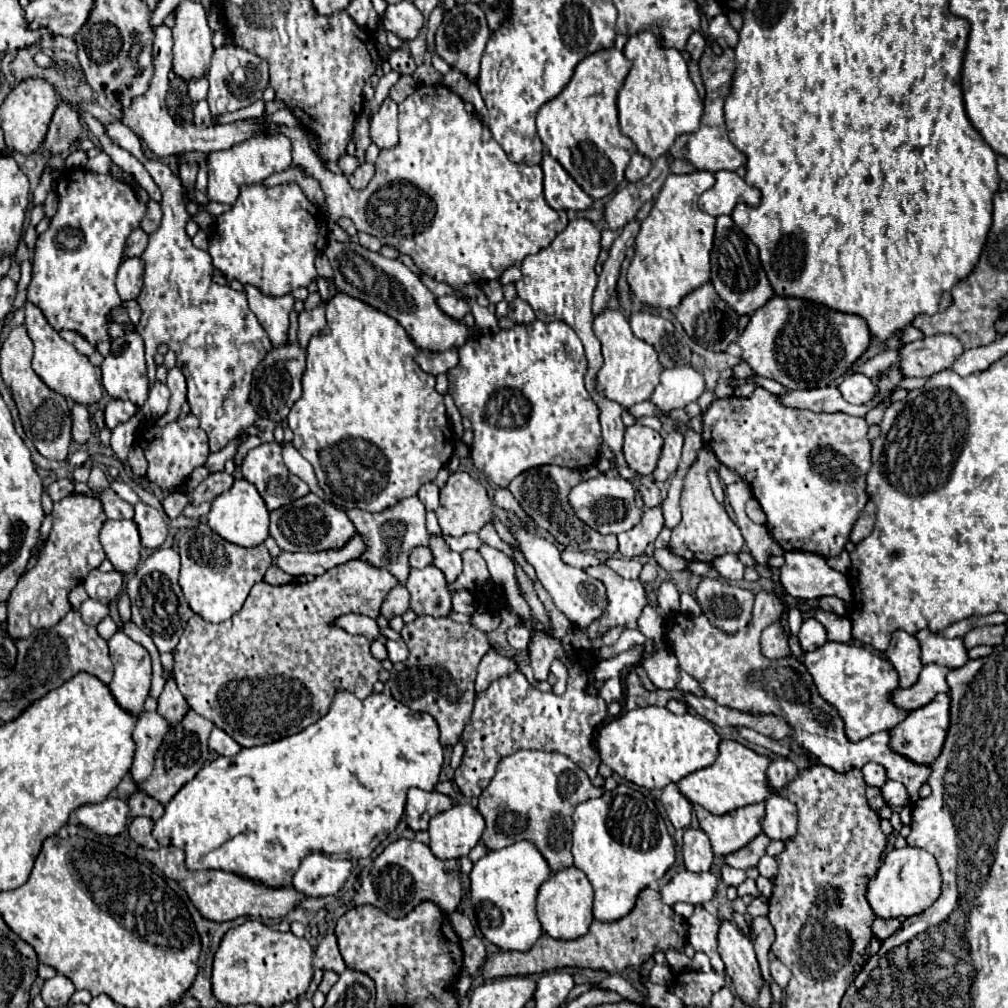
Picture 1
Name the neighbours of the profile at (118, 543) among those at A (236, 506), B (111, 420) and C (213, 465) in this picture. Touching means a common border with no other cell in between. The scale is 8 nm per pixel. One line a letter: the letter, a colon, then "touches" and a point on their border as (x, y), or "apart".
A: apart
B: apart
C: apart

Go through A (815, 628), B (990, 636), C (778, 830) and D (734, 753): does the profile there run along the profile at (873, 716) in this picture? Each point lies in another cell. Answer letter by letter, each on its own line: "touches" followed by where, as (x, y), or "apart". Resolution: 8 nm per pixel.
A: touches (816, 648)
B: apart
C: apart
D: apart

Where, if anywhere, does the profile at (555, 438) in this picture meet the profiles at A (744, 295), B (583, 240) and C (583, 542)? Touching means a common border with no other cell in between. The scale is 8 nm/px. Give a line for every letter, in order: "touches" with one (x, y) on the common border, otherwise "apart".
A: apart
B: touches (585, 371)
C: touches (544, 465)

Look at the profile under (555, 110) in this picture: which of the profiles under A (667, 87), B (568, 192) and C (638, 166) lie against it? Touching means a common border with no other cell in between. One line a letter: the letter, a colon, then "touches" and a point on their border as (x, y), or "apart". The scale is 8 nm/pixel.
A: touches (616, 102)
B: touches (570, 174)
C: touches (628, 164)

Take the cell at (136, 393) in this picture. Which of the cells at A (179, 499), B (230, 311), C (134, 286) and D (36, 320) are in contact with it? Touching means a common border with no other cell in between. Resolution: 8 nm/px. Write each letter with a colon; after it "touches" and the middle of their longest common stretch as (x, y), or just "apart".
A: apart
B: touches (144, 355)
C: apart
D: touches (101, 378)

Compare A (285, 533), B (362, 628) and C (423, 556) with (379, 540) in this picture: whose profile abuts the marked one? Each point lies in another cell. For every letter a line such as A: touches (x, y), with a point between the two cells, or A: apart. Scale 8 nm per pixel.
A: touches (350, 519)
B: apart
C: touches (409, 553)

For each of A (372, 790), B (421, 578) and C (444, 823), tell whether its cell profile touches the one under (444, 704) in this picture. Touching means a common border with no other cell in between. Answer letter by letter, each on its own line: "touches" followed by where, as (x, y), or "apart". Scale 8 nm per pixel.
A: touches (419, 712)
B: touches (432, 616)
C: apart

